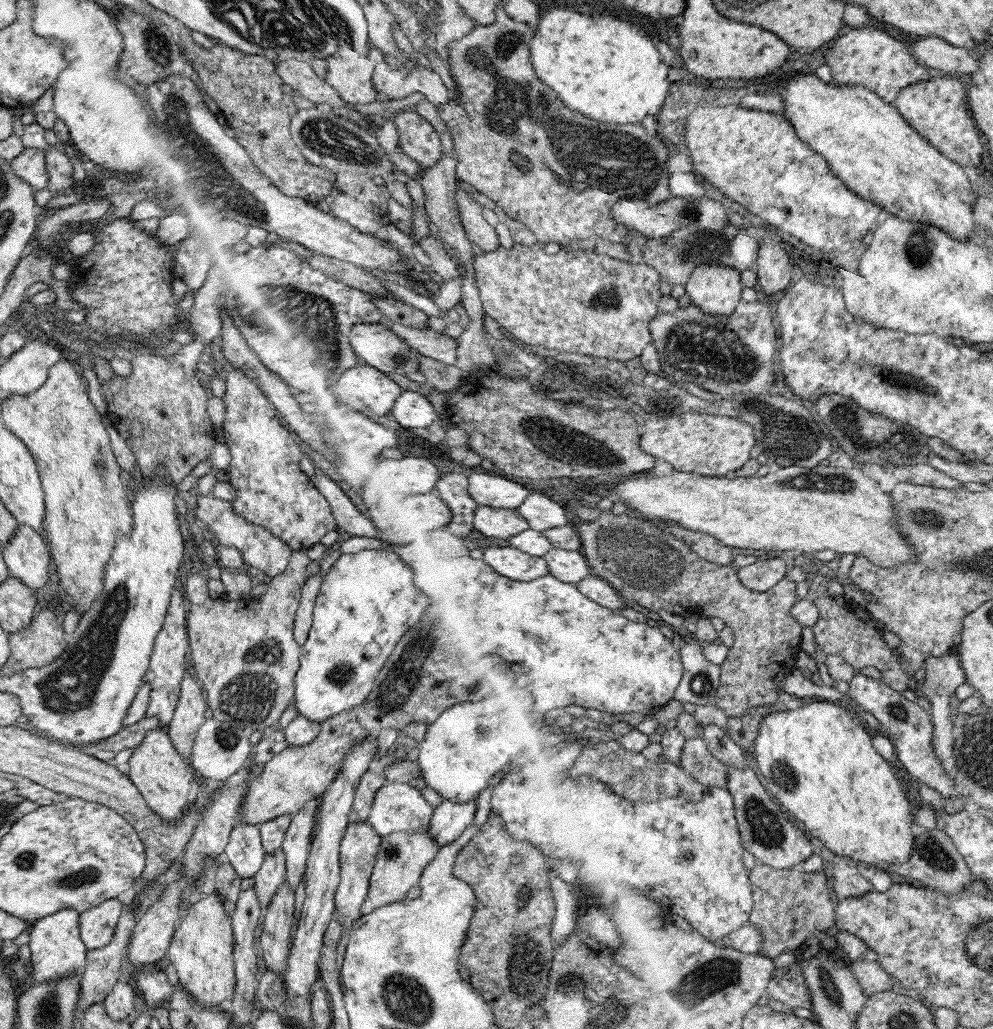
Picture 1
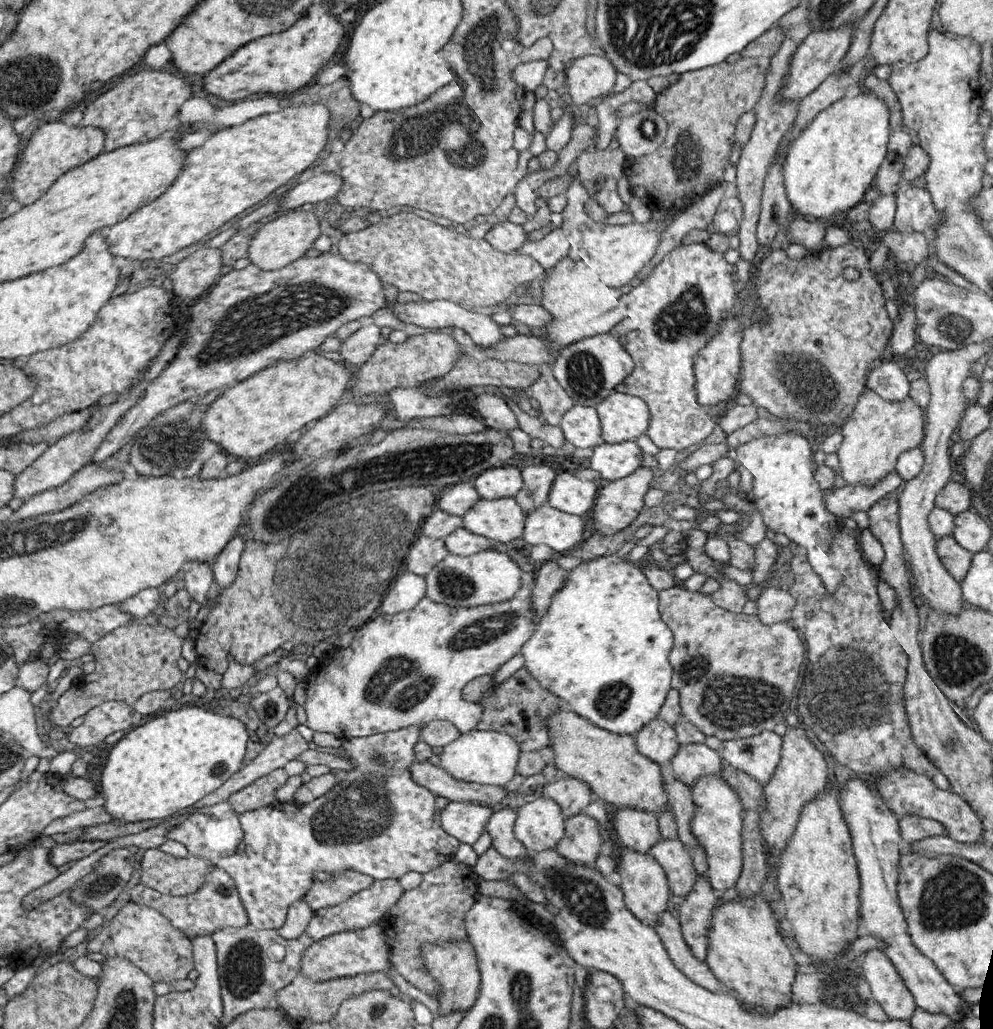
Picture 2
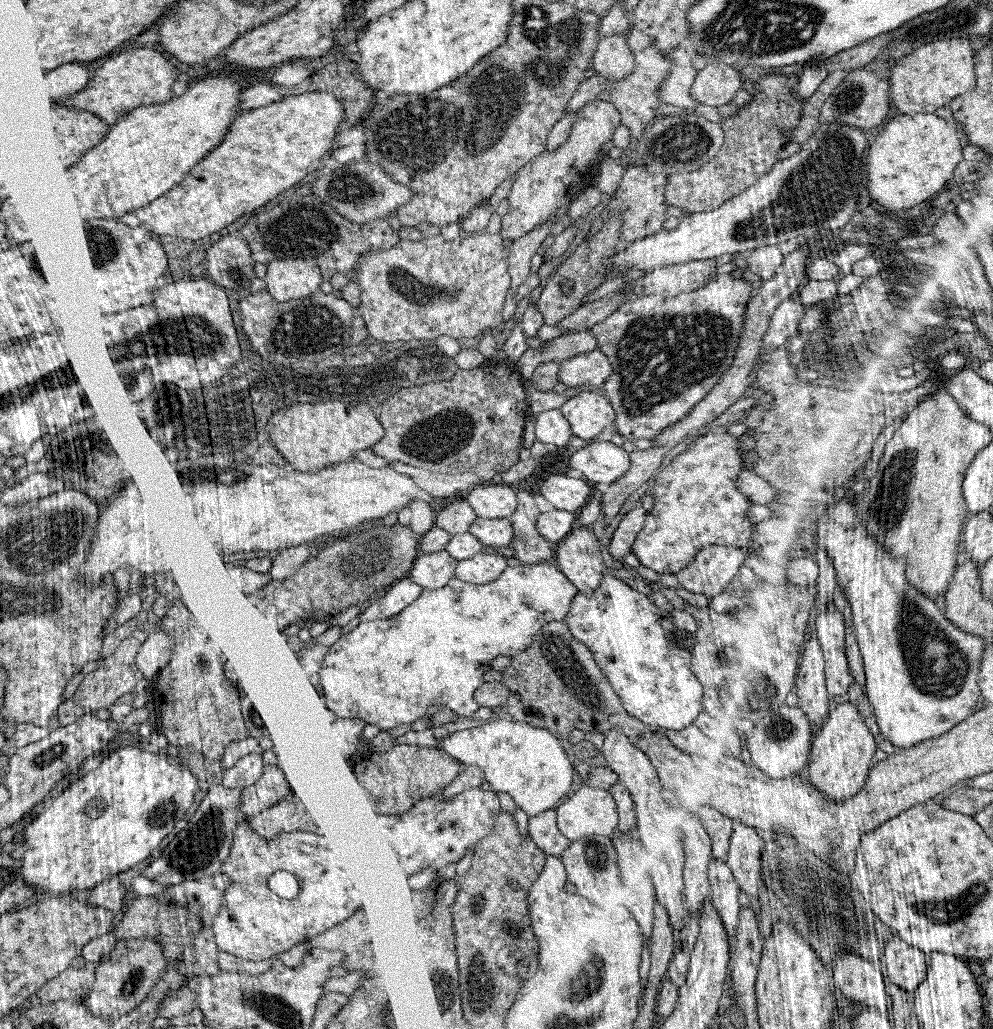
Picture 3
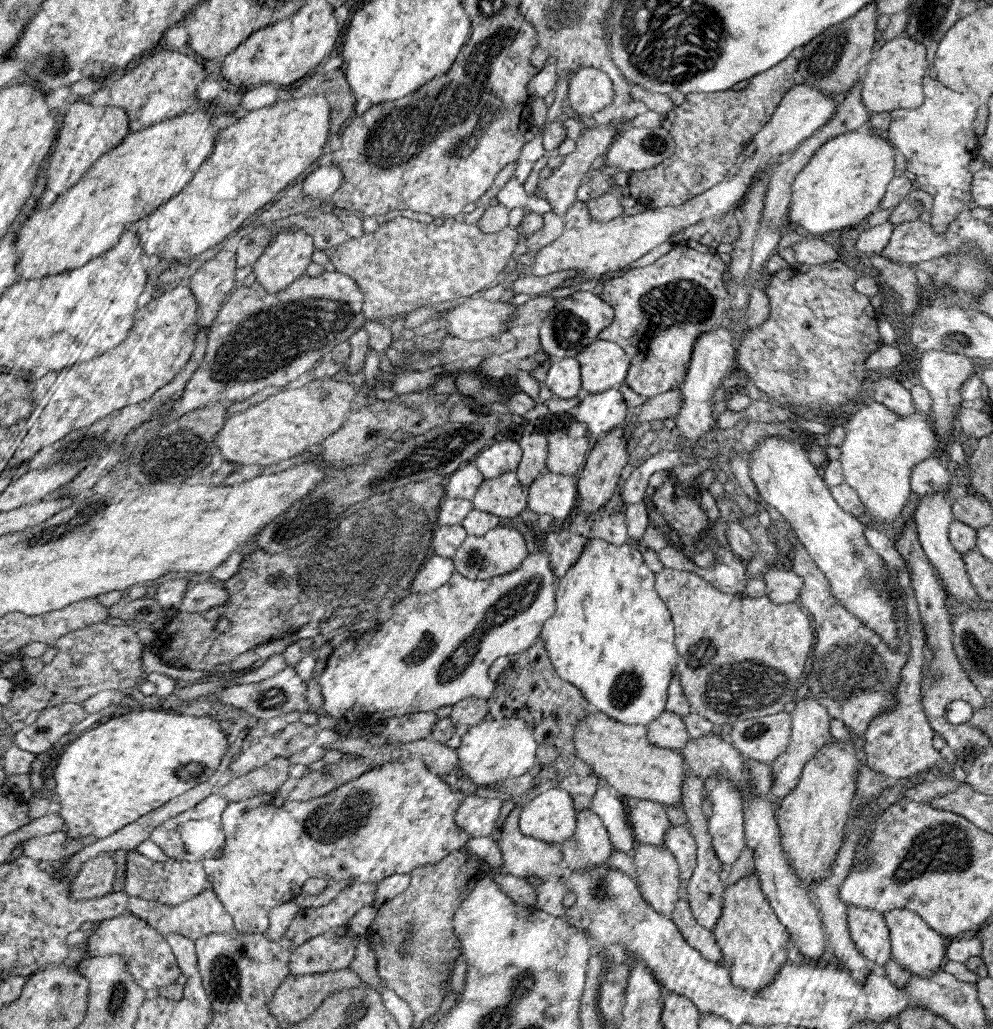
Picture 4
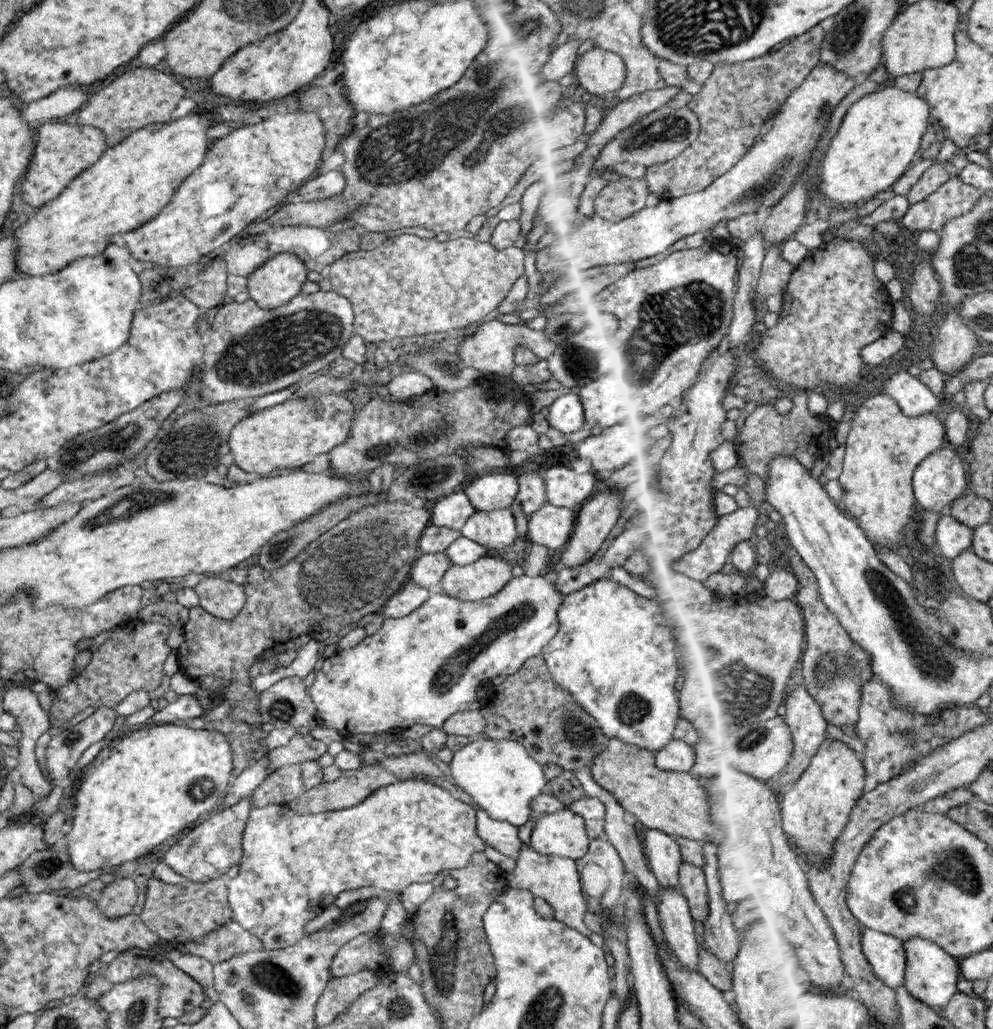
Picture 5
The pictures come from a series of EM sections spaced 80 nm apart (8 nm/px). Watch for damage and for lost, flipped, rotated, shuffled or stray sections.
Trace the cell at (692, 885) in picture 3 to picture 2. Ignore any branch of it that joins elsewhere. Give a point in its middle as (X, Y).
(638, 830)

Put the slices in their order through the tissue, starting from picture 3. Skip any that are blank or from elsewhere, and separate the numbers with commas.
3, 1, 5, 4, 2

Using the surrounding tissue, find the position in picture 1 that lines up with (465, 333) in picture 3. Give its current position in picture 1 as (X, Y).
(528, 340)

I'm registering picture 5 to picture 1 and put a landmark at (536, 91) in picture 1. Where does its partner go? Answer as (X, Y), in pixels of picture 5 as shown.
(488, 74)

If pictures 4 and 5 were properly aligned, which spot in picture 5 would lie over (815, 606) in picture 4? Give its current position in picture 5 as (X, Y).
(805, 606)

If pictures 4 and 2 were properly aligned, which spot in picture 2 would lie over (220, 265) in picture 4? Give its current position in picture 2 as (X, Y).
(210, 259)

